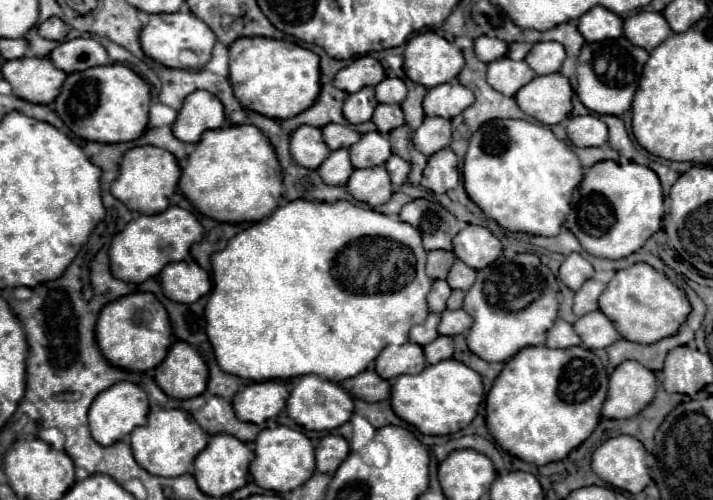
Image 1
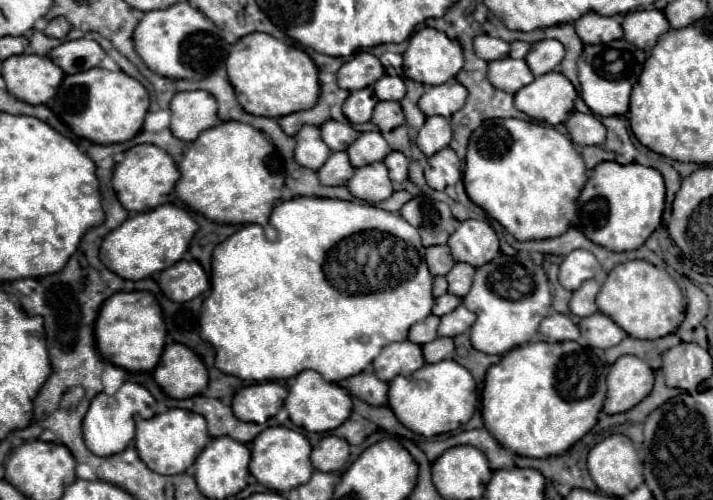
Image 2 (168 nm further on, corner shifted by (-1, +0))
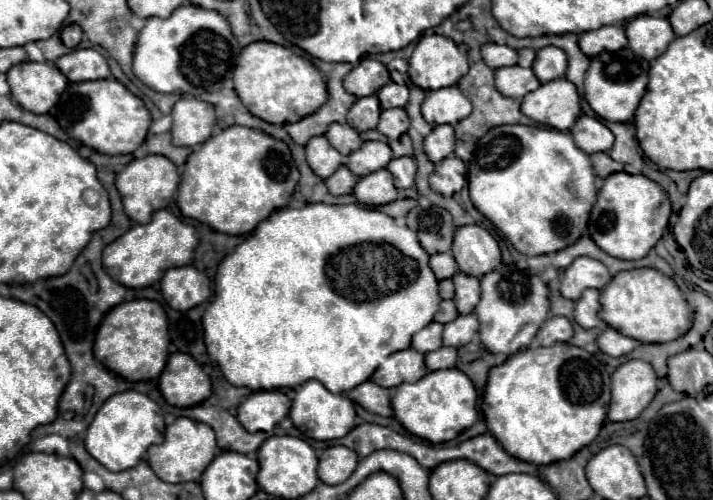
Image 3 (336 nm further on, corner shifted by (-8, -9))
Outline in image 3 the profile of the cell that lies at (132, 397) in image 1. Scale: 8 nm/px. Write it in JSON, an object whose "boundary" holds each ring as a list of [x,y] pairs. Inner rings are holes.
{"boundary":[[[122,391],[112,395],[96,413],[86,429],[86,451],[110,471],[124,471],[138,465],[150,445],[164,441],[164,417],[160,407],[138,391]]]}

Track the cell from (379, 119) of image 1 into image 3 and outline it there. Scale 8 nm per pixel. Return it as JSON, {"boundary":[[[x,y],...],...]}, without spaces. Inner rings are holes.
{"boundary":[[[386,109],[382,111],[376,129],[388,139],[398,139],[402,133],[408,131],[408,127],[410,127],[410,119],[404,109]]]}

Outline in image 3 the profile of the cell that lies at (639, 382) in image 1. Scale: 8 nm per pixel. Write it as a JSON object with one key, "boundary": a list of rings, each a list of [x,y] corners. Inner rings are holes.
{"boundary":[[[626,361],[612,373],[608,421],[636,419],[656,395],[656,373],[646,361]]]}

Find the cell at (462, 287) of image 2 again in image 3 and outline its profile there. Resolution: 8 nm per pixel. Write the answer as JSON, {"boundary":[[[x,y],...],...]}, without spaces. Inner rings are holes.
{"boundary":[[[456,273],[456,277],[452,277],[454,285],[456,285],[456,295],[454,295],[454,303],[460,315],[468,315],[474,311],[474,307],[480,301],[480,279],[464,275],[464,273]]]}

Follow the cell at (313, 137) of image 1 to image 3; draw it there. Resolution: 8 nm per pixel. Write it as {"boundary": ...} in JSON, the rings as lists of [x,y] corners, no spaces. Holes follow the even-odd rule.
{"boundary":[[[312,137],[306,145],[306,161],[312,167],[312,171],[322,177],[328,179],[342,163],[344,157],[328,143],[328,139],[322,137]]]}

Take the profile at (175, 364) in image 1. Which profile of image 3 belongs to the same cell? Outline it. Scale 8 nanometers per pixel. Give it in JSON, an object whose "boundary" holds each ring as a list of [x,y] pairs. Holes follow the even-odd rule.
{"boundary":[[[172,353],[160,375],[162,397],[176,407],[194,407],[210,397],[212,385],[204,369],[186,353]]]}

